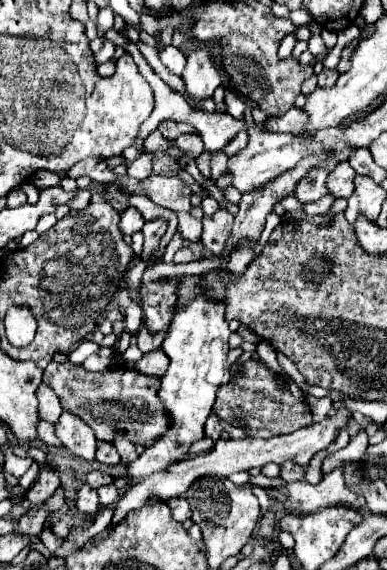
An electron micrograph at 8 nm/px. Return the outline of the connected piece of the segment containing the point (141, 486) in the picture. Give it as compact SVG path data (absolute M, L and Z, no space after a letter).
M335 403L335 411L329 411L325 421L313 423L313 425L303 427L303 429L299 429L299 431L293 431L293 433L289 433L289 435L277 435L277 437L271 437L271 439L251 439L251 437L247 437L247 439L235 439L235 441L233 441L233 439L229 439L229 441L219 439L211 451L199 453L197 457L183 459L181 463L175 463L175 465L169 467L167 471L161 471L161 473L157 473L157 475L151 475L151 477L139 481L139 483L131 485L131 487L125 491L125 495L117 501L115 515L113 515L113 523L123 521L123 517L125 517L129 511L141 509L141 507L143 507L143 501L145 501L149 495L157 495L157 497L161 497L163 501L185 495L187 487L189 487L195 479L199 479L199 477L217 477L217 479L223 479L225 475L231 475L231 473L243 471L243 469L263 467L263 465L271 463L271 461L275 461L275 463L285 463L287 459L293 459L293 461L297 461L299 465L307 467L307 465L309 465L309 459L311 459L317 451L325 449L325 447L333 441L335 433L345 427L345 423L347 423L349 417L351 417L351 413L349 413L347 409L343 409L341 403Z

